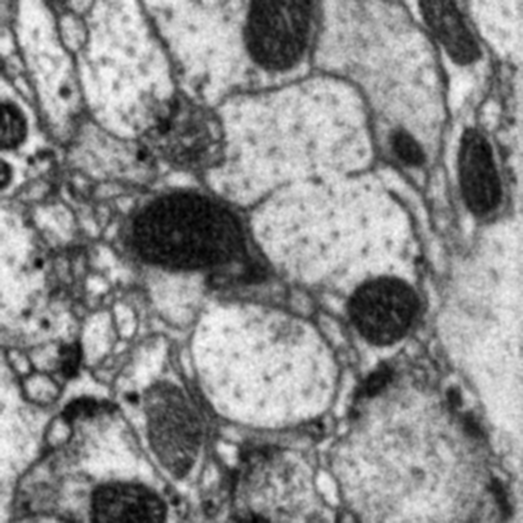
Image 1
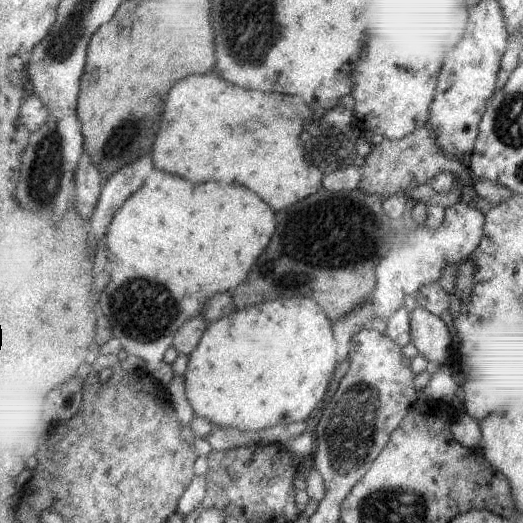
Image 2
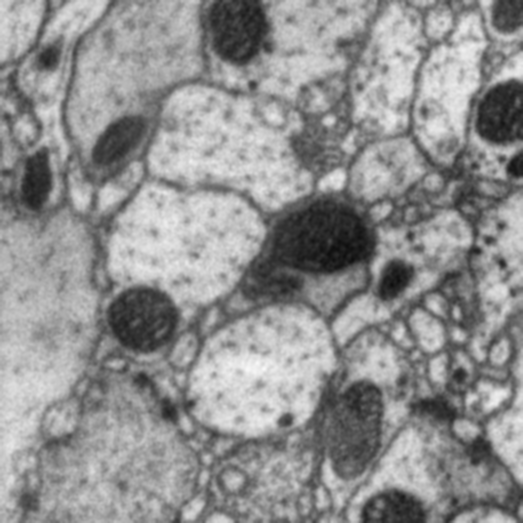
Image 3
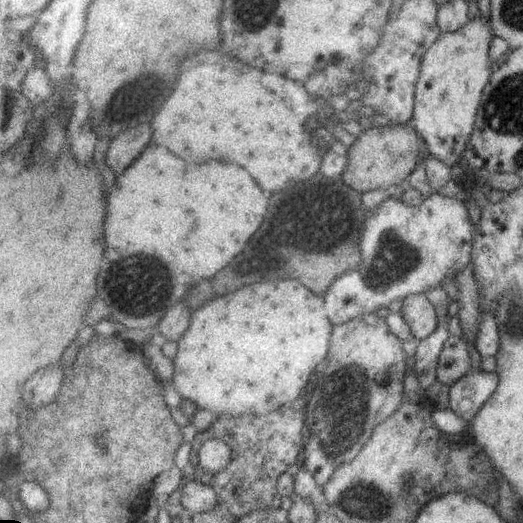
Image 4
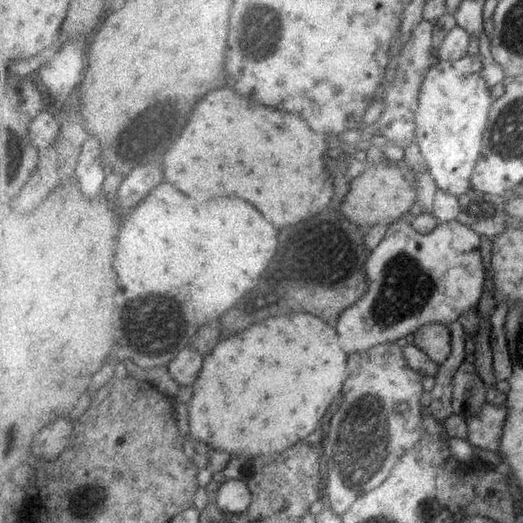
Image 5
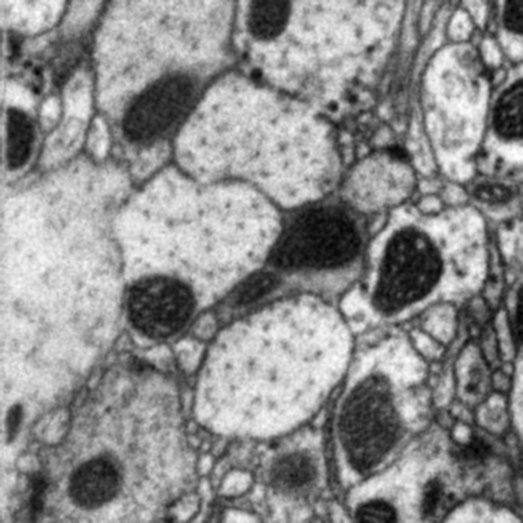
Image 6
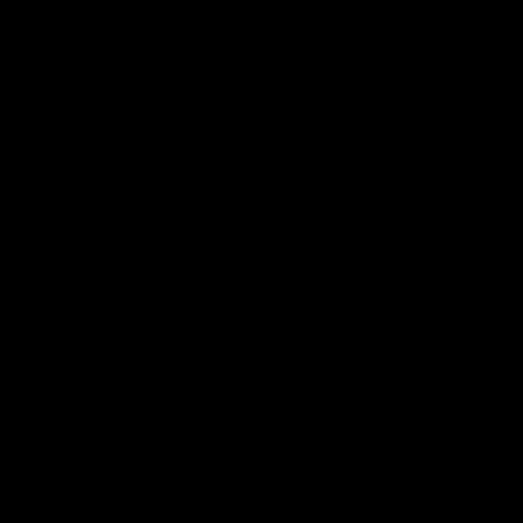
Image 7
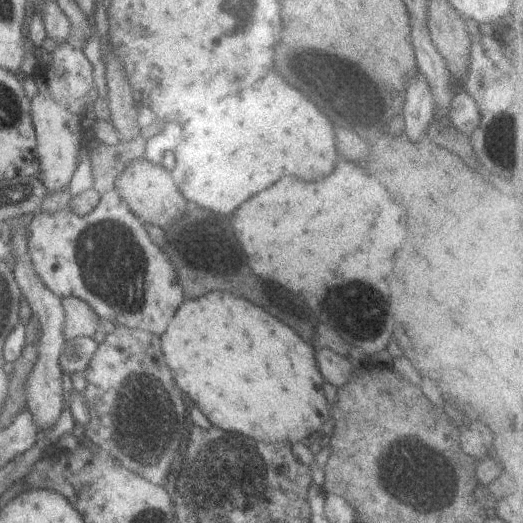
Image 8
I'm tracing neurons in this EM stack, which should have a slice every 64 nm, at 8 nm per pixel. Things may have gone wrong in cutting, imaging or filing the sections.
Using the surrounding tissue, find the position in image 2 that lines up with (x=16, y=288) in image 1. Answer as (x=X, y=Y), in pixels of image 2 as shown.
(x=506, y=288)

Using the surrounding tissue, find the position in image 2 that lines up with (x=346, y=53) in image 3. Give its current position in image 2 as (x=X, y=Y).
(x=361, y=51)

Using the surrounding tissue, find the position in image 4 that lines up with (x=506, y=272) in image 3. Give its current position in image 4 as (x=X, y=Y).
(x=500, y=266)

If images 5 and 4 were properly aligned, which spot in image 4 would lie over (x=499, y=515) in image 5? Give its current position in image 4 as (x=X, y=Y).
(x=481, y=488)

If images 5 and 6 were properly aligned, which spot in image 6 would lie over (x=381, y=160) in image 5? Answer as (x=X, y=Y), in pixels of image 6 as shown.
(x=384, y=143)

